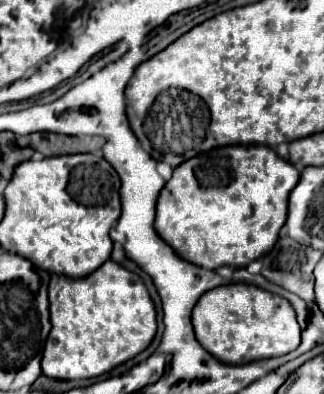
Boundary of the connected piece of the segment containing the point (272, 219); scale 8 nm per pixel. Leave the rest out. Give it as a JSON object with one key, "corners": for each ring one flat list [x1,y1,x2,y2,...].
{"corners":[[231,145,213,149,175,167,173,177,165,183,157,201,155,231,181,259,197,267,209,271,217,271,223,265,233,269,247,267,275,247,279,231,287,219,289,193,297,181,299,171,291,167,289,161,281,159,271,147]]}

